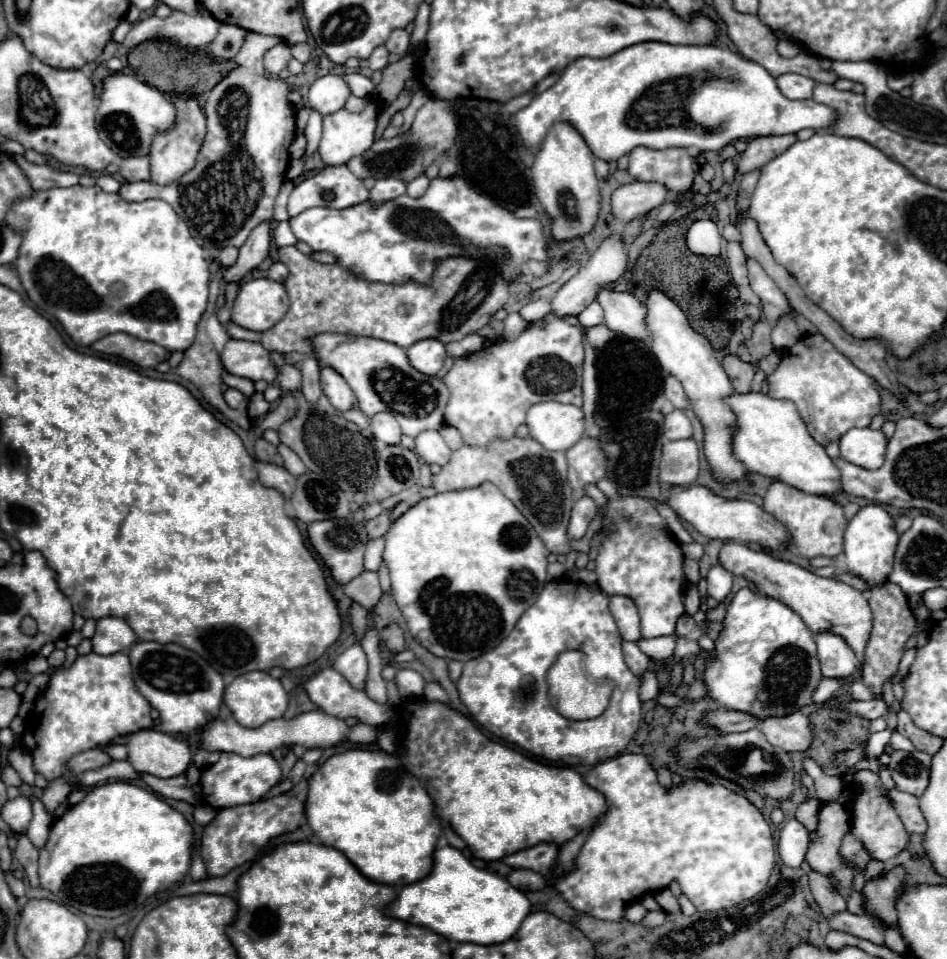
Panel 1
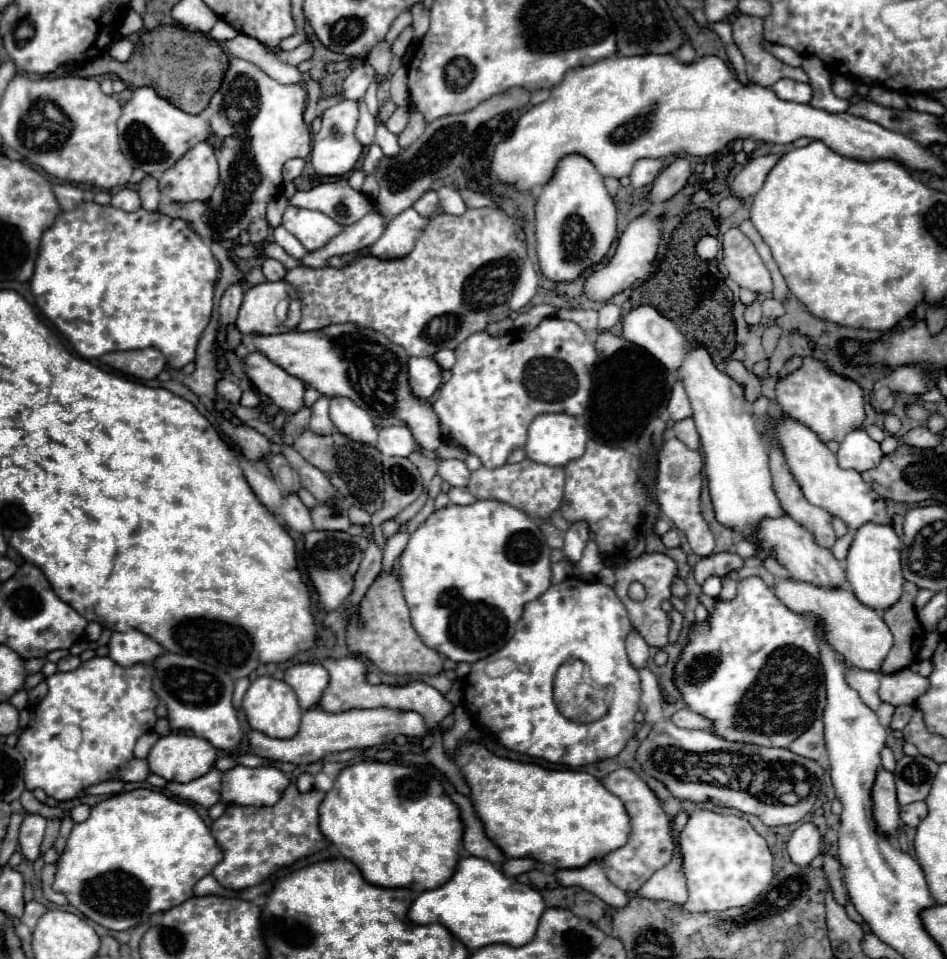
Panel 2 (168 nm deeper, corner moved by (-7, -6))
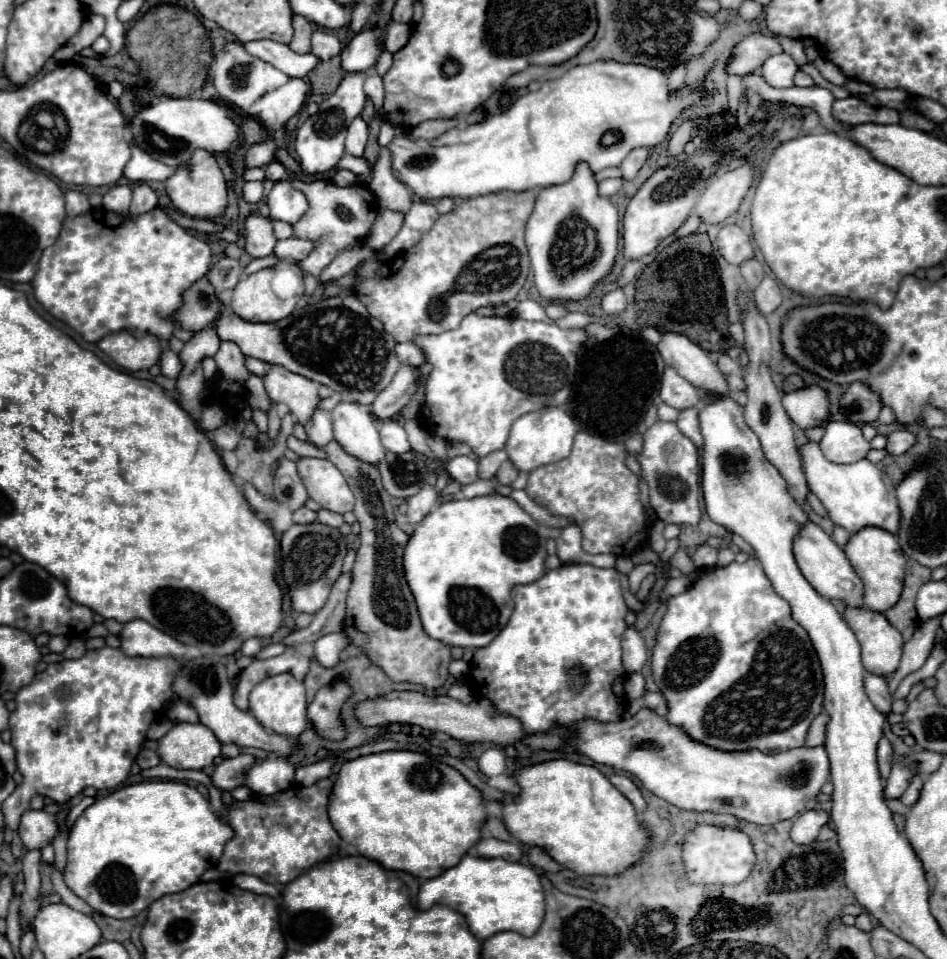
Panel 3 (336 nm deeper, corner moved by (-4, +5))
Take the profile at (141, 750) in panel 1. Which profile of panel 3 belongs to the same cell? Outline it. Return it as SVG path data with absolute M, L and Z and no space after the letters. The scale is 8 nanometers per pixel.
M178 722L158 742L158 756L164 764L176 770L204 770L216 760L218 754L218 738L200 722Z

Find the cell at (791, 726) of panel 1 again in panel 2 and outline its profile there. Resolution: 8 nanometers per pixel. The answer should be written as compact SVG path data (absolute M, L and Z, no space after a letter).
M815 721L793 745L789 747L795 755L807 757L807 759L823 759L825 755L825 741L823 741L823 721Z

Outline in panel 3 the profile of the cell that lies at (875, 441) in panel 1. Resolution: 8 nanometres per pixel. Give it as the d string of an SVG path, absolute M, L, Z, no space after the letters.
M828 422L824 430L826 434L820 440L820 448L824 456L832 462L852 464L866 458L866 454L870 452L870 442L852 422Z

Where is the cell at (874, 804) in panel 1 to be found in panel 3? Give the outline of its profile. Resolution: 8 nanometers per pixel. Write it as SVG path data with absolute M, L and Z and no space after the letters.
M882 738L878 744L878 766L880 766L882 780L886 780L892 770L892 746L890 746L888 738Z

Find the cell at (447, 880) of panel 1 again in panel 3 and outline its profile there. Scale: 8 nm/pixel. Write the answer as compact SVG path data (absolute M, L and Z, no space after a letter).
M466 854L454 868L420 886L418 908L428 910L434 904L460 912L466 918L470 932L480 940L504 930L532 936L544 918L544 890L532 866L472 854Z

